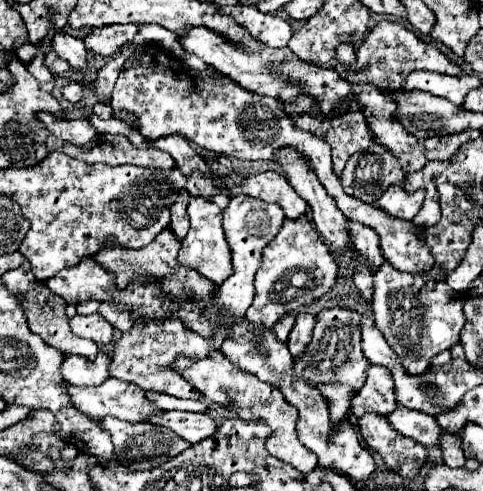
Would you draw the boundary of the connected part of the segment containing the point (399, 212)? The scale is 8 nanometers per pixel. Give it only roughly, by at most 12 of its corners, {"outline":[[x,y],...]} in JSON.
{"outline":[[387,189],[373,205],[391,217],[411,221],[425,193]]}

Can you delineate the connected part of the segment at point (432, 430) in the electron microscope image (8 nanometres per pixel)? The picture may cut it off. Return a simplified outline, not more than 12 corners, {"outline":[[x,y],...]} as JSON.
{"outline":[[397,407],[387,421],[425,447],[441,447],[437,419]]}

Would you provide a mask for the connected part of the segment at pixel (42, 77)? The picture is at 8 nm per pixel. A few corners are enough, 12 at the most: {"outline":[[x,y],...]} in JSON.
{"outline":[[37,55],[27,71],[39,81],[51,81],[51,71],[43,65],[45,55]]}

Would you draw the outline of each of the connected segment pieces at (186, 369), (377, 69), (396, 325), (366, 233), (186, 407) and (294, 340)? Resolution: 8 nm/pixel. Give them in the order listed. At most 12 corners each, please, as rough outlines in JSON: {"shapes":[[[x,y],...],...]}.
{"shapes":[[[221,351],[173,363],[207,399],[265,421],[265,447],[301,473],[317,455],[297,437],[299,413],[283,393]],[[379,23],[355,65],[349,83],[401,89],[411,71],[461,75],[439,49],[397,23]],[[373,277],[375,325],[409,375],[457,345],[465,293],[447,277]],[[351,223],[349,235],[375,273],[385,263],[377,233]],[[163,393],[147,397],[165,411],[203,413],[209,405],[198,400],[175,399]],[[297,315],[297,325],[289,335],[289,351],[301,357],[311,341],[315,317]]]}

